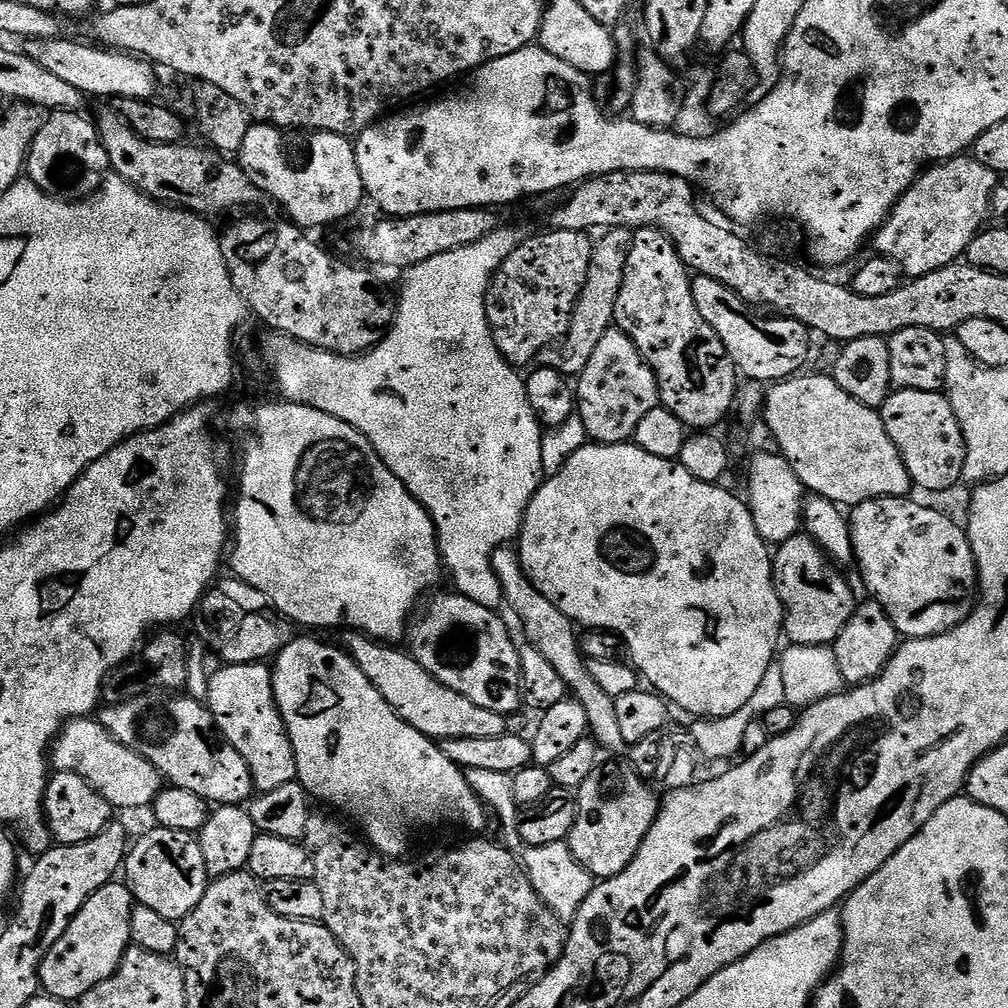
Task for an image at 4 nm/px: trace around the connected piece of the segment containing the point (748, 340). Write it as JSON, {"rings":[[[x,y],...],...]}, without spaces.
{"rings":[[[692,276],[692,293],[694,294],[694,306],[698,306],[698,314],[710,322],[710,326],[722,338],[726,346],[728,356],[736,364],[737,373],[748,380],[768,380],[767,382],[779,382],[787,380],[799,373],[800,368],[808,360],[808,351],[812,348],[813,333],[802,322],[789,320],[787,318],[773,318],[771,315],[760,317],[753,305],[747,304],[746,301],[730,286],[718,282],[714,278],[705,276]]]}

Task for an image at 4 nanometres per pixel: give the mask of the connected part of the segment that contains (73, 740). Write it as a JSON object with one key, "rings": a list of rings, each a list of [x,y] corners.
{"rings":[[[96,718],[67,721],[61,727],[60,734],[50,749],[50,764],[57,772],[73,772],[78,774],[78,778],[90,782],[90,786],[94,786],[94,790],[98,790],[98,794],[102,794],[102,798],[106,798],[106,802],[110,802],[113,809],[116,810],[120,810],[120,808],[147,809],[155,802],[161,788],[166,784],[160,771],[149,760],[142,758],[142,754],[130,750],[130,746],[118,742],[118,738],[111,736],[106,730],[106,726]]]}

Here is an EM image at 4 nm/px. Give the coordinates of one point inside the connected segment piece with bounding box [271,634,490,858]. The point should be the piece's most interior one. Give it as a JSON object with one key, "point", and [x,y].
{"point":[352,749]}

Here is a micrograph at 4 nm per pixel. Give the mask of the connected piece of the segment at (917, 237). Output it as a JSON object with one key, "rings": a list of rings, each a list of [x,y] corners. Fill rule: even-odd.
{"rings":[[[971,154],[937,162],[921,171],[904,197],[892,207],[888,220],[876,232],[875,251],[888,256],[908,278],[925,276],[947,264],[955,264],[967,253],[972,239],[990,216],[998,174]]]}

